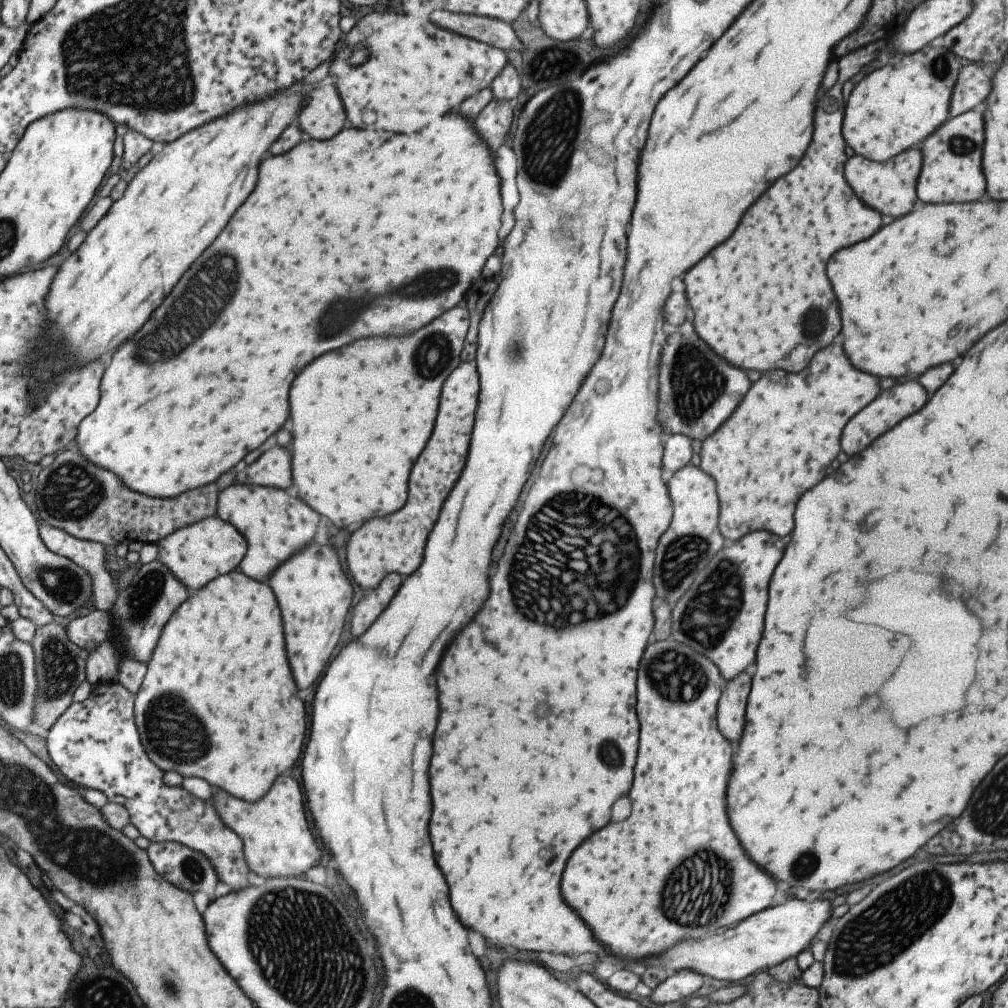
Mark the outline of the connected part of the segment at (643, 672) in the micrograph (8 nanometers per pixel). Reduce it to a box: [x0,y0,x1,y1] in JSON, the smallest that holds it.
[561,640,775,963]

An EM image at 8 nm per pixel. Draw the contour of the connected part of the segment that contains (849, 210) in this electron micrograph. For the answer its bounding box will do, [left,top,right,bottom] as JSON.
[683,40,886,372]

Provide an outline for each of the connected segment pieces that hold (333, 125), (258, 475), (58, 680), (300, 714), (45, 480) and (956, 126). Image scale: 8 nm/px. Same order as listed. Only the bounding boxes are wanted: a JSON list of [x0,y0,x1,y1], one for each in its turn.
[[297,84,345,140],[239,448,291,490],[29,620,87,736],[134,572,305,802],[34,450,217,547],[917,108,985,204]]

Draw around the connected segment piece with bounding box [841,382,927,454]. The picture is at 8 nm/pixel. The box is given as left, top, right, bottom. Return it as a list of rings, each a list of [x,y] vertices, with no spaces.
[[[903,382],[889,390],[883,390],[881,394],[877,394],[877,398],[871,404],[867,404],[867,408],[857,412],[845,424],[845,428],[841,432],[841,450],[845,454],[859,454],[867,444],[871,444],[879,434],[893,428],[893,424],[897,424],[901,418],[917,412],[925,404],[925,400],[927,400],[927,394],[917,382]]]

